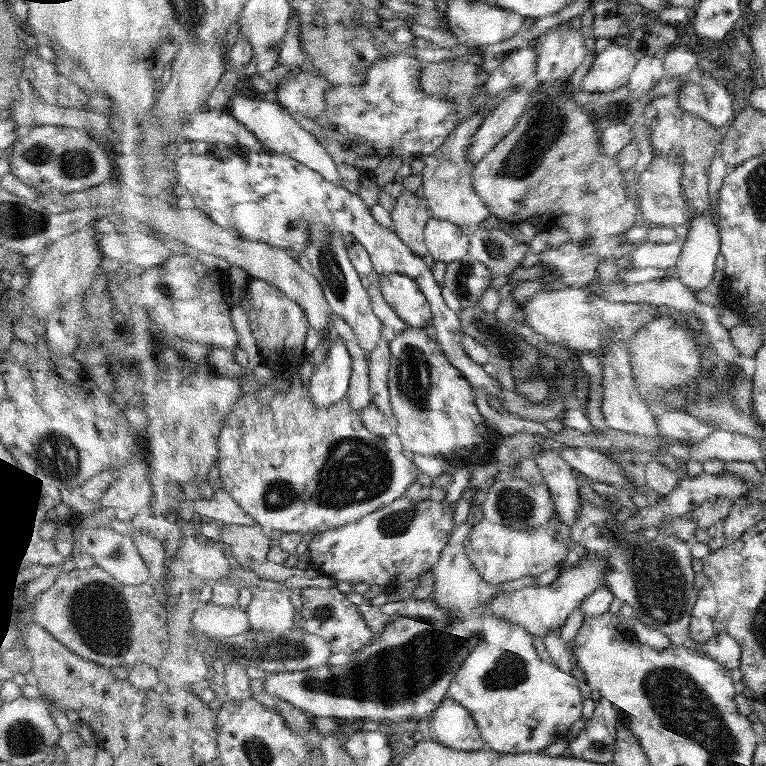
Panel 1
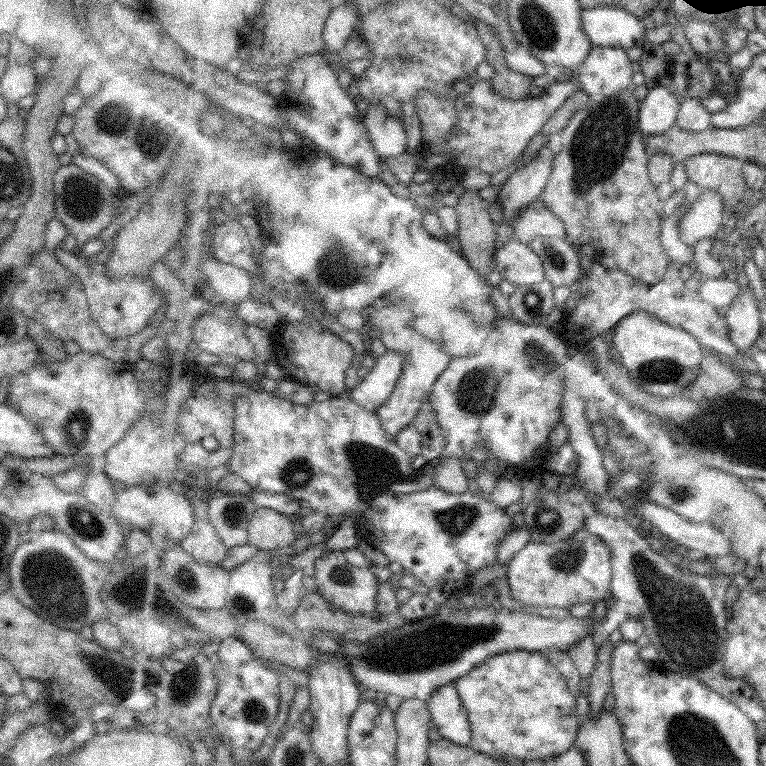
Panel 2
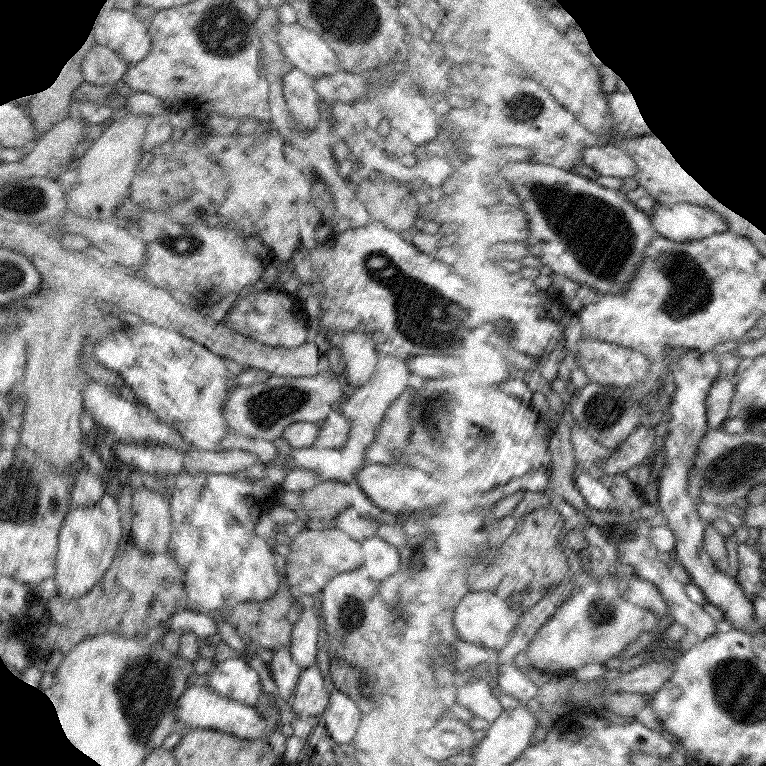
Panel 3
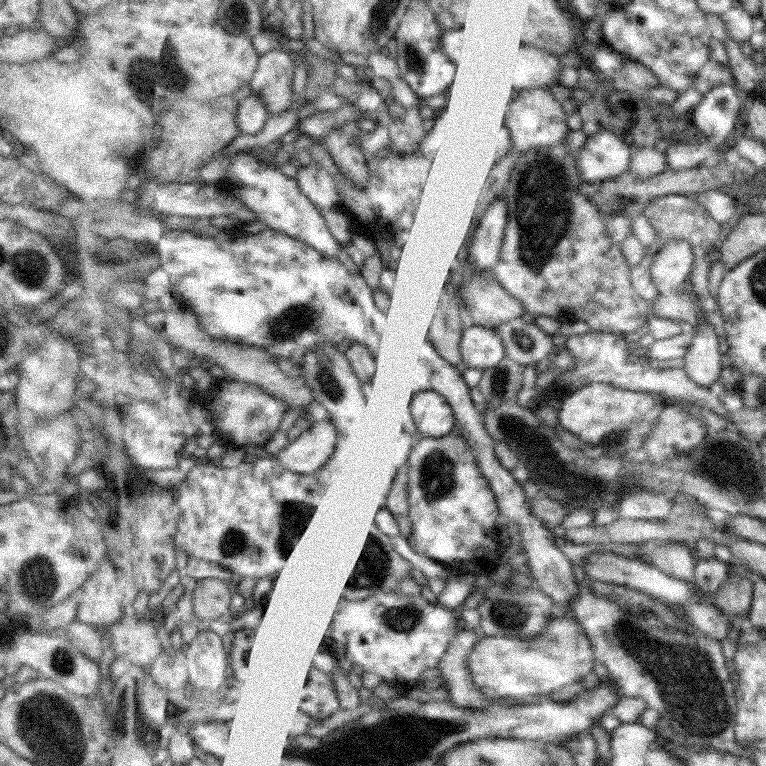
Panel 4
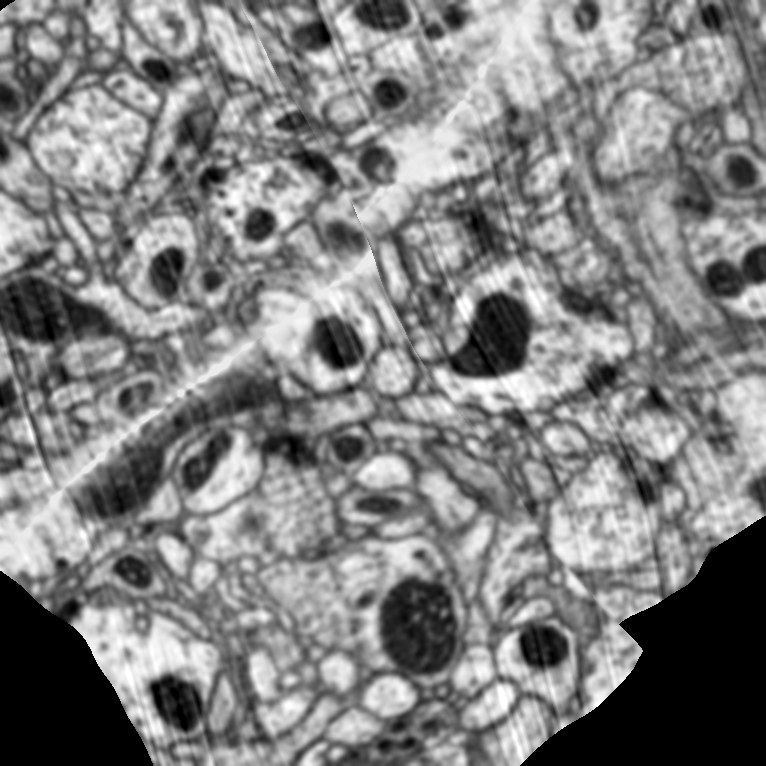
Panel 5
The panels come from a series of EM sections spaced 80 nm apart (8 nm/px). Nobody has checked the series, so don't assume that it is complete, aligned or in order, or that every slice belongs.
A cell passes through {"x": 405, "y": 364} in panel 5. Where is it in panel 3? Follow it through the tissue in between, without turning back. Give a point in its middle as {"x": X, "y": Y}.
{"x": 403, "y": 490}

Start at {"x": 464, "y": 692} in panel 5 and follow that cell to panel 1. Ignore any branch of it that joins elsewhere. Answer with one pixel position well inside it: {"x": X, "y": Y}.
{"x": 562, "y": 51}

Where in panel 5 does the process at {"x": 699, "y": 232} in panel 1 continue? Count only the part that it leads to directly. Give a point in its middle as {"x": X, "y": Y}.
{"x": 175, "y": 556}

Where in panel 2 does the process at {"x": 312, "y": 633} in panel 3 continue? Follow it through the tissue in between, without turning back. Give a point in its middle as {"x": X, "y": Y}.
{"x": 525, "y": 187}

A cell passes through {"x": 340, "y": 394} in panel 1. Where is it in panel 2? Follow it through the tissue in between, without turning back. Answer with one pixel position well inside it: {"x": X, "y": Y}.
{"x": 372, "y": 392}

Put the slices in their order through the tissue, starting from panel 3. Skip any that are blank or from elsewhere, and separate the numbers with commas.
3, 1, 4, 2, 5

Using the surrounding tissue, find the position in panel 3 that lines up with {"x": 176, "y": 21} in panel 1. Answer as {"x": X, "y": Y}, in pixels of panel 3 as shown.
{"x": 0, "y": 477}

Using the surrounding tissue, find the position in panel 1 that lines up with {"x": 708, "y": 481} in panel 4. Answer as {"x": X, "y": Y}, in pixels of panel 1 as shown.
{"x": 702, "y": 404}

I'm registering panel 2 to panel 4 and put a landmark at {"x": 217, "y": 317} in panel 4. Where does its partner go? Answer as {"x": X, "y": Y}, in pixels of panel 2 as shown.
{"x": 286, "y": 250}

